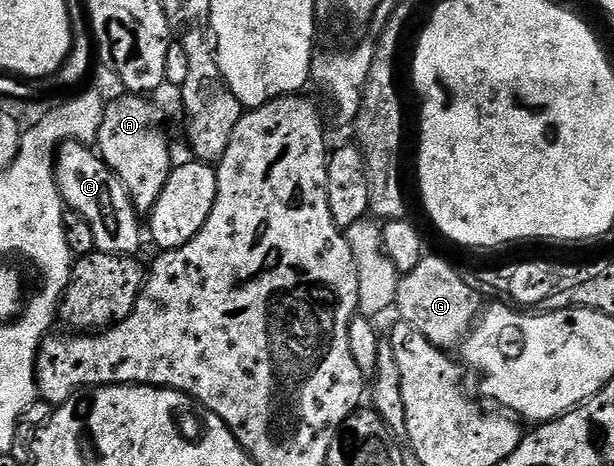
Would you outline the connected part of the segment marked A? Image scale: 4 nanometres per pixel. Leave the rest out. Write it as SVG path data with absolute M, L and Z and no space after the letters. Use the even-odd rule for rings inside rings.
M123 94L120 100L115 100L112 104L110 101L103 109L103 121L97 137L99 157L106 162L109 170L113 170L113 174L117 174L117 178L121 178L125 190L135 204L135 211L140 214L149 214L153 210L157 198L161 198L161 190L165 190L165 182L169 182L173 167L171 148L167 145L162 130L155 128L155 112L147 100L150 99L139 94Z

